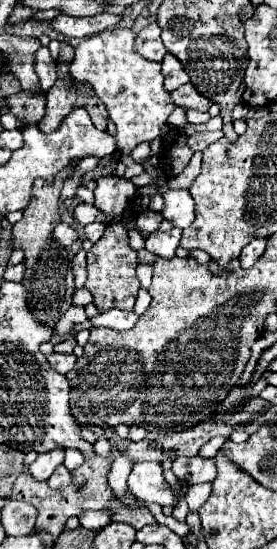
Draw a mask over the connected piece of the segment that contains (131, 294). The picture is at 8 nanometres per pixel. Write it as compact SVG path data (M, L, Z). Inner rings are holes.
M109 225L105 235L93 243L91 251L87 253L87 283L85 287L93 295L93 303L97 309L103 313L107 309L123 309L131 311L137 291L139 291L139 281L135 277L135 267L137 267L137 251L129 247L129 237L127 229L123 225Z

